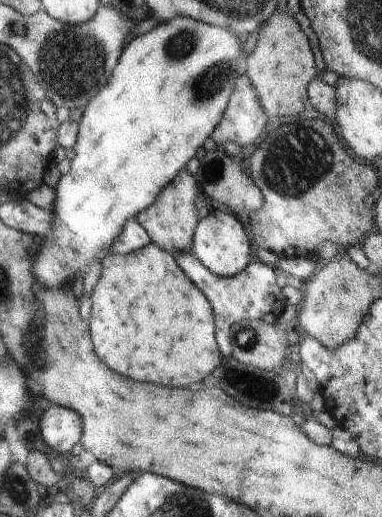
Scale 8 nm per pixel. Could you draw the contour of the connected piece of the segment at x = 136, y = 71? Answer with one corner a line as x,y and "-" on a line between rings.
175,16
175,19
161,22
145,34
130,37
123,48
117,65
113,68
109,81
95,94
95,97
89,100
85,107
85,113
83,113
78,127
78,138
73,147
75,157
71,161
69,171
62,174
55,188
54,211
51,212
54,215
52,231
49,230
49,235
43,238
45,245
43,245
43,249
40,248
41,253
38,253
37,261
33,265
35,277
45,287
61,287
71,277
85,273
91,261
102,259
106,254
106,249
112,246
112,241
120,234
126,221
133,219
139,212
147,209
156,200
158,193
173,181
177,173
186,169
187,162
195,157
195,153
203,146
203,141
209,139
223,117
235,80
240,75
237,67
239,67
239,61
243,56
244,43
245,39
233,35
227,29
219,29
219,27
213,27
211,24
207,25
207,23
201,23
199,20
185,16

